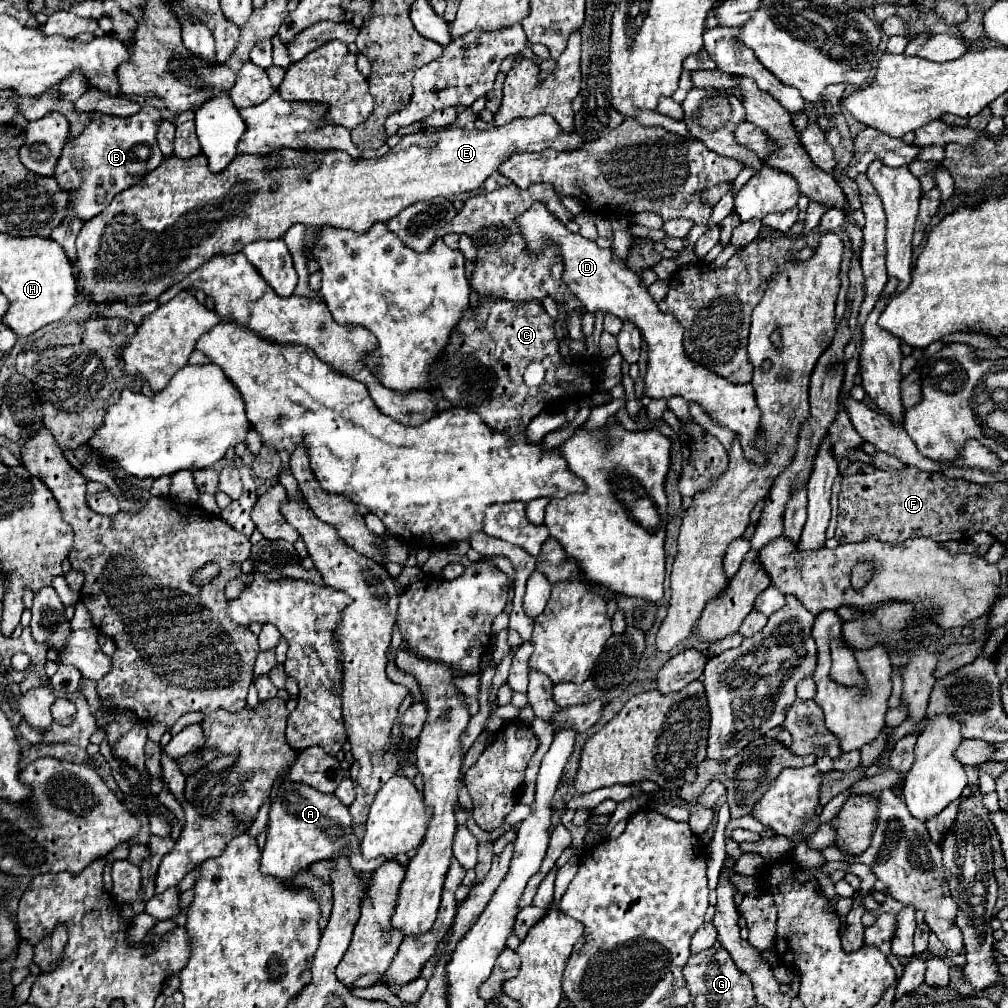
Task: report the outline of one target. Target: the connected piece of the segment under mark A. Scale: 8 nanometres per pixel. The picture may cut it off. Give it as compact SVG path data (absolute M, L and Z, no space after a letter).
M284 780L278 786L276 798L270 804L270 822L268 822L268 832L266 832L266 844L262 850L262 862L260 862L260 872L288 880L294 878L306 864L312 864L322 858L332 858L338 852L346 850L354 870L360 872L372 872L382 864L382 860L372 860L366 862L362 854L358 852L358 838L352 830L342 828L352 828L352 816L348 812L348 806L340 804L334 794L322 794L312 786L300 784L300 782L290 782Z

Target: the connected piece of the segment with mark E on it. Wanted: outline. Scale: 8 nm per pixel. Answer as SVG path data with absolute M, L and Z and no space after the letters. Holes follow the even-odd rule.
M538 114L534 118L516 118L510 124L504 126L492 126L486 130L466 130L466 128L458 128L458 126L444 126L438 130L420 130L408 136L402 136L400 142L390 148L390 152L386 152L382 158L372 158L372 160L352 160L352 156L348 156L342 150L320 150L320 152L300 152L300 150L290 150L290 148L280 148L274 150L272 154L238 154L232 164L228 168L224 168L222 172L214 174L208 168L208 160L204 154L198 154L190 160L180 160L178 156L170 156L164 158L164 162L152 170L150 174L146 174L138 184L130 186L128 190L120 192L110 204L108 208L104 208L104 212L100 212L98 216L94 216L92 220L86 220L78 238L76 238L76 248L78 248L78 264L76 264L76 276L78 276L78 290L80 294L90 294L92 300L96 302L116 302L116 300L126 300L126 302L148 302L148 300L156 300L156 296L160 296L160 292L168 290L172 284L180 282L188 272L192 272L194 268L198 268L200 264L204 264L210 256L220 254L220 252L240 252L244 248L244 244L254 242L254 240L274 240L274 238L282 238L286 234L286 230L296 224L302 222L304 226L312 226L312 228L322 228L324 224L328 226L338 226L338 228L350 228L356 232L366 232L374 222L388 222L392 216L396 216L398 212L402 212L404 208L416 204L418 200L430 200L434 196L454 196L454 194L462 194L462 192L472 192L478 190L484 180L494 174L500 164L504 160L508 160L512 154L518 152L542 152L544 148L554 148L554 150L578 150L582 148L586 140L578 134L578 132L564 132L560 128L560 124L556 124L556 120L548 114ZM318 162L316 170L312 170L308 176L304 176L304 170Z

